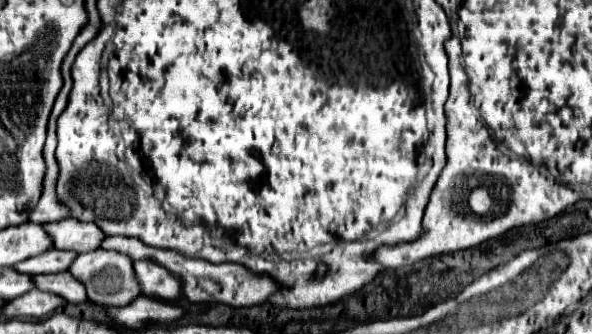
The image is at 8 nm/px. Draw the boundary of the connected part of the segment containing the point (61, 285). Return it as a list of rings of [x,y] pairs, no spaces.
[[[69,271],[53,275],[35,275],[35,287],[41,291],[51,291],[59,297],[65,297],[67,303],[85,303],[87,291],[81,281],[77,281]]]

